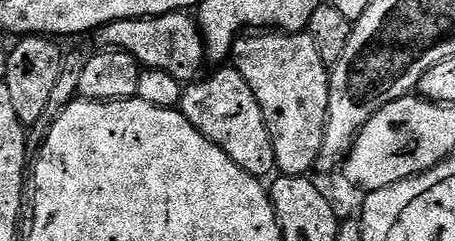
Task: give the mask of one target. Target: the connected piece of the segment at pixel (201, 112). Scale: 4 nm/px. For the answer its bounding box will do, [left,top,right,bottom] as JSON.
[180,68,277,179]

